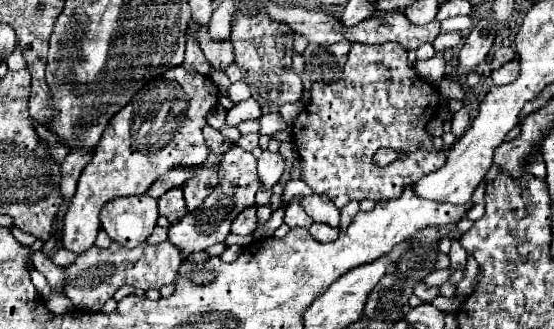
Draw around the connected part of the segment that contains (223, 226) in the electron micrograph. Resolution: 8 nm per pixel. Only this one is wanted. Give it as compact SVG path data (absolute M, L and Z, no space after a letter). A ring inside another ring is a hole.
M237 143L231 145L219 163L219 175L221 175L221 183L203 201L197 213L195 211L187 213L183 219L179 219L169 227L169 241L177 245L185 255L193 251L205 251L209 245L215 245L215 243L223 243L225 237L229 235L231 221L245 207L255 205L255 193L261 187L261 183L257 183L257 159L253 153L241 149Z

